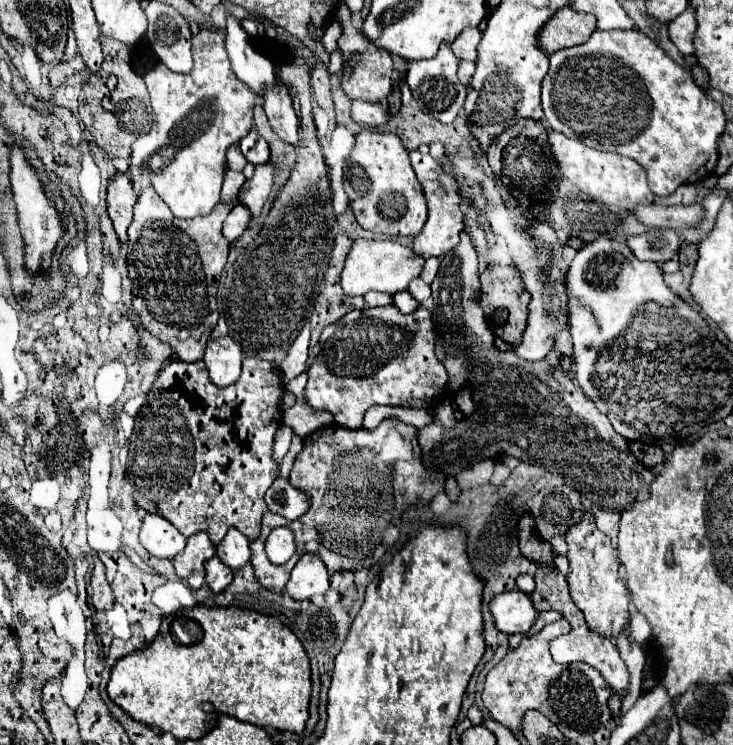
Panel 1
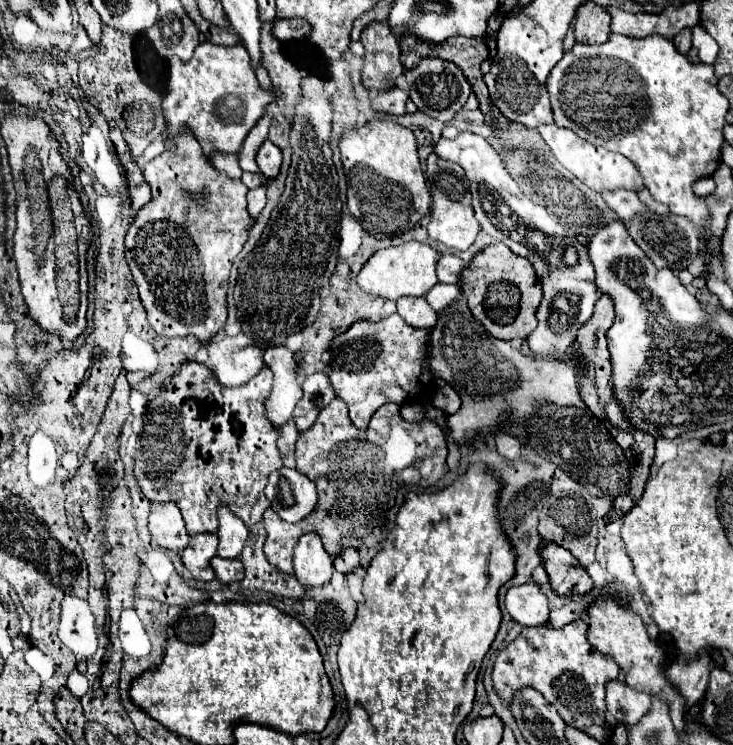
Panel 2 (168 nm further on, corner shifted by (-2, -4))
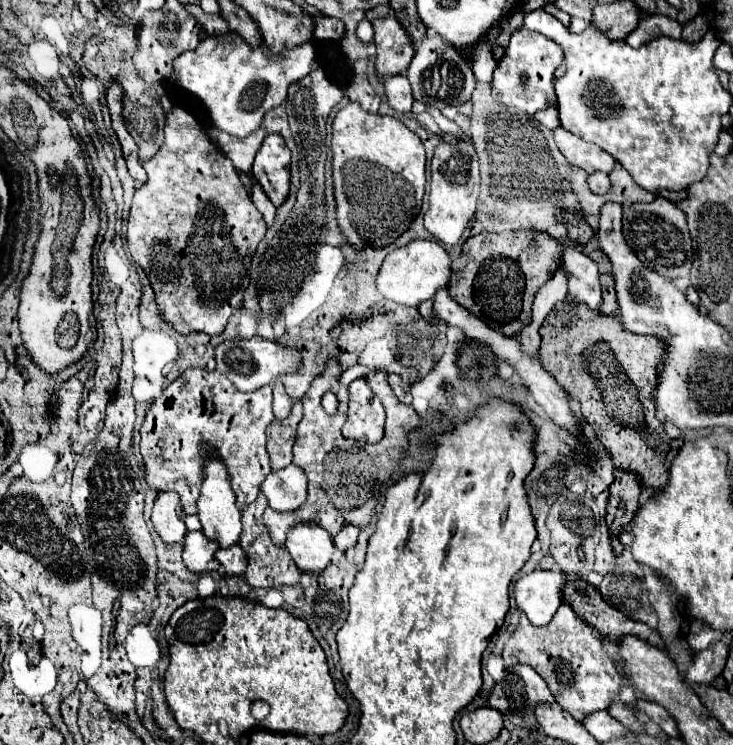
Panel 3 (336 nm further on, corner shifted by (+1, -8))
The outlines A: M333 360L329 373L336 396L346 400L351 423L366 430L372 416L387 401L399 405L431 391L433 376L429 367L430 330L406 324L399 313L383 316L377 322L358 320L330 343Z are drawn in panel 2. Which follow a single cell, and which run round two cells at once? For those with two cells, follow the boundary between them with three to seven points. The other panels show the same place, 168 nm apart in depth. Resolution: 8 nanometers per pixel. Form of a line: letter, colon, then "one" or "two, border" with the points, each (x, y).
A: one

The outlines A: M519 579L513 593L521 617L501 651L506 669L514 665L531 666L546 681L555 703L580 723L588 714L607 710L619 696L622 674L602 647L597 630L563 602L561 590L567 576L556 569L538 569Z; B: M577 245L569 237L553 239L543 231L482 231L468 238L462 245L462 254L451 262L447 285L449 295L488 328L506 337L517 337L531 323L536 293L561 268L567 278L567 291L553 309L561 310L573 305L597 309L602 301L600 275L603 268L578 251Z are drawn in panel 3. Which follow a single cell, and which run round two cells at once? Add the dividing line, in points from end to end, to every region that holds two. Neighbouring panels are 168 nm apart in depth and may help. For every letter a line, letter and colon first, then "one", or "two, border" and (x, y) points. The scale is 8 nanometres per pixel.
A: two, border (563, 603), (544, 625), (535, 625), (521, 613)
B: two, border (554, 240), (560, 246), (560, 254), (558, 256), (558, 265), (560, 267)

